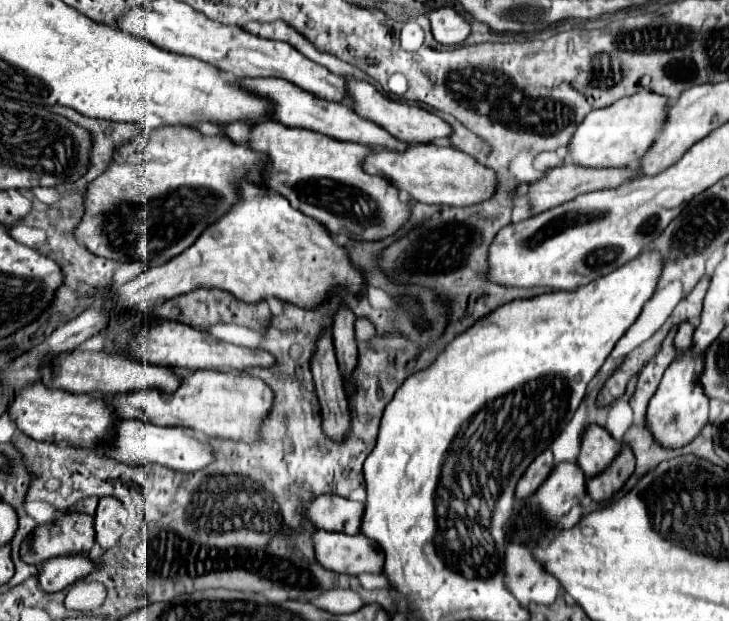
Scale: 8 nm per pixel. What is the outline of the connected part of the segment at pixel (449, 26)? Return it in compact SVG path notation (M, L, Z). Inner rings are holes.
M451 7L433 9L427 13L435 41L441 45L457 45L471 33L471 25Z

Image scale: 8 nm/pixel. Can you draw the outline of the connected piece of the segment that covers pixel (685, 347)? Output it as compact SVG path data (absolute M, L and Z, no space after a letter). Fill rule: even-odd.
M683 321L679 325L679 331L677 331L675 339L673 339L673 347L675 347L677 353L689 351L693 347L693 331L695 331L695 327L693 327L691 321Z

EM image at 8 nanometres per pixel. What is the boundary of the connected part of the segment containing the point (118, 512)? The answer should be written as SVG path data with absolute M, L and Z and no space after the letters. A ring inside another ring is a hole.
M101 497L95 513L95 541L103 549L111 549L119 541L125 521L127 513L121 501L115 497Z

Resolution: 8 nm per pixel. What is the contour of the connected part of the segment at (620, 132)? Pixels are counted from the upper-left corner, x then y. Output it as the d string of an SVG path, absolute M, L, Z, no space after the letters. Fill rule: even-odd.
M635 93L623 97L609 107L591 111L569 141L569 157L575 165L593 167L593 169L611 169L611 167L633 167L641 153L649 149L653 137L661 133L661 121L665 121L667 99L657 93Z

